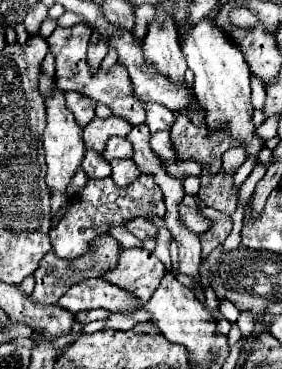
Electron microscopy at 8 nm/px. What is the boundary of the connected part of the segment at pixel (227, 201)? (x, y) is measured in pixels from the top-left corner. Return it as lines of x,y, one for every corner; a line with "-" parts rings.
203,169
201,189
199,189
203,205
231,215
237,207
237,191
239,191
239,187
235,187
231,179
233,177
227,175
225,171
211,175
209,169

